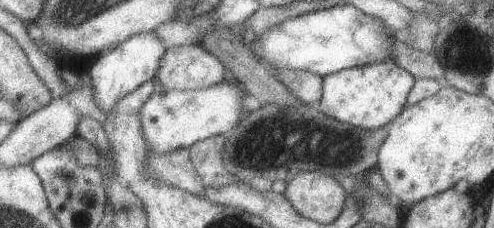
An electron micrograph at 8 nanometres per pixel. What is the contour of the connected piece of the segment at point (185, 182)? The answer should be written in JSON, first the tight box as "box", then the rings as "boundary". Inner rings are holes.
{"box":[148,148,206,196],"boundary":[[[189,148],[172,150],[168,154],[158,156],[154,152],[149,152],[148,170],[154,178],[158,178],[164,184],[172,184],[191,194],[204,196],[206,188],[196,166],[192,163]]]}

